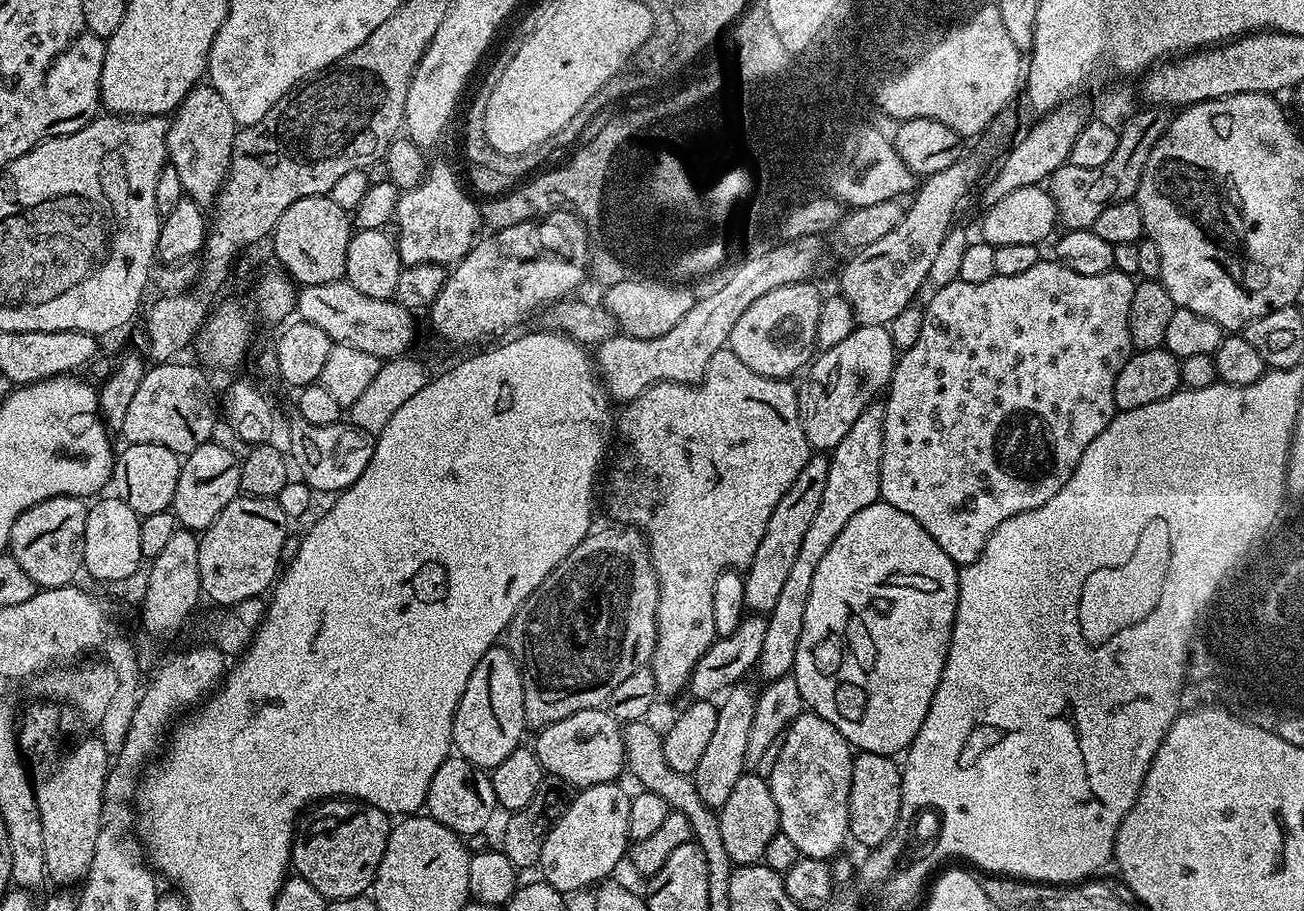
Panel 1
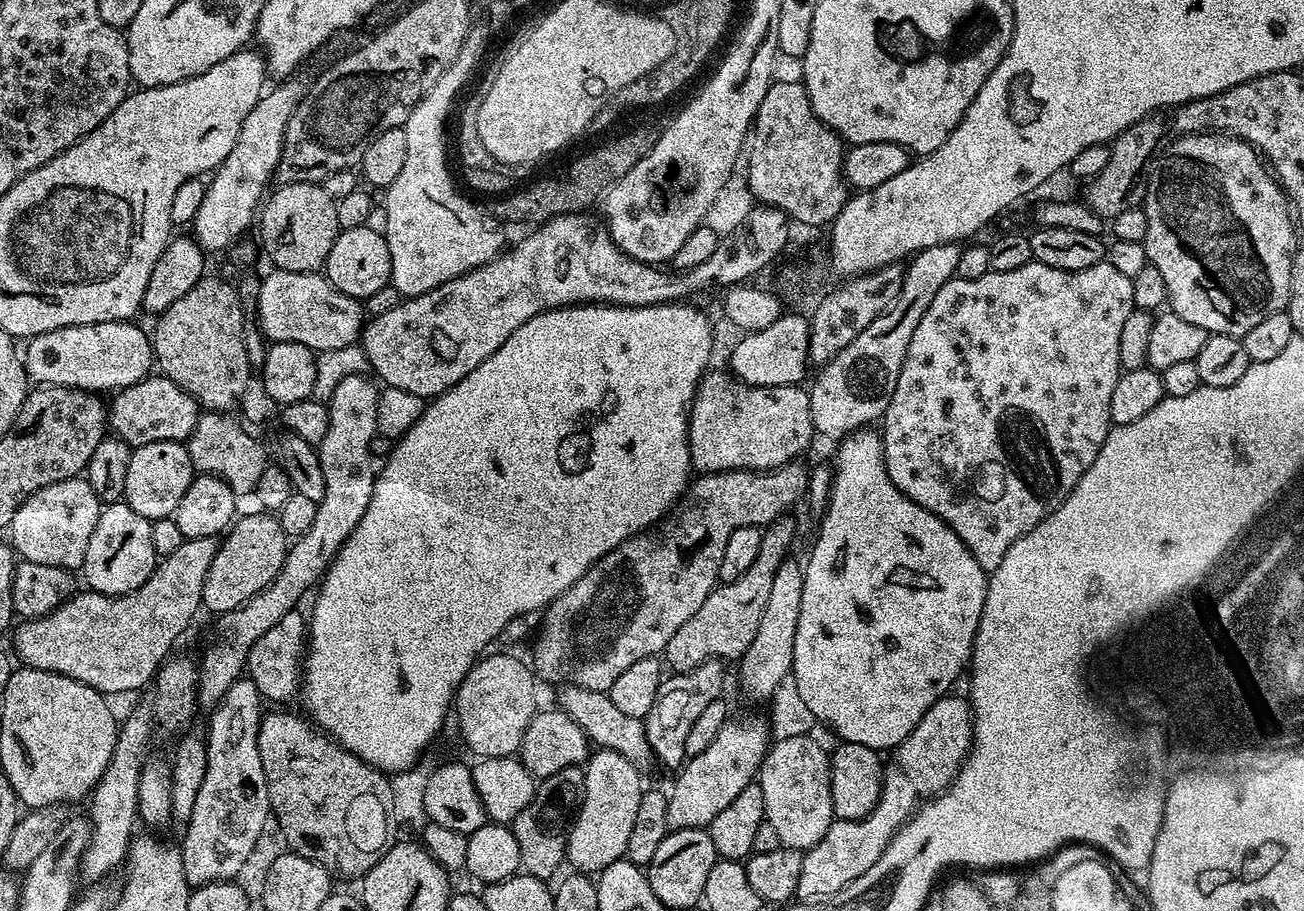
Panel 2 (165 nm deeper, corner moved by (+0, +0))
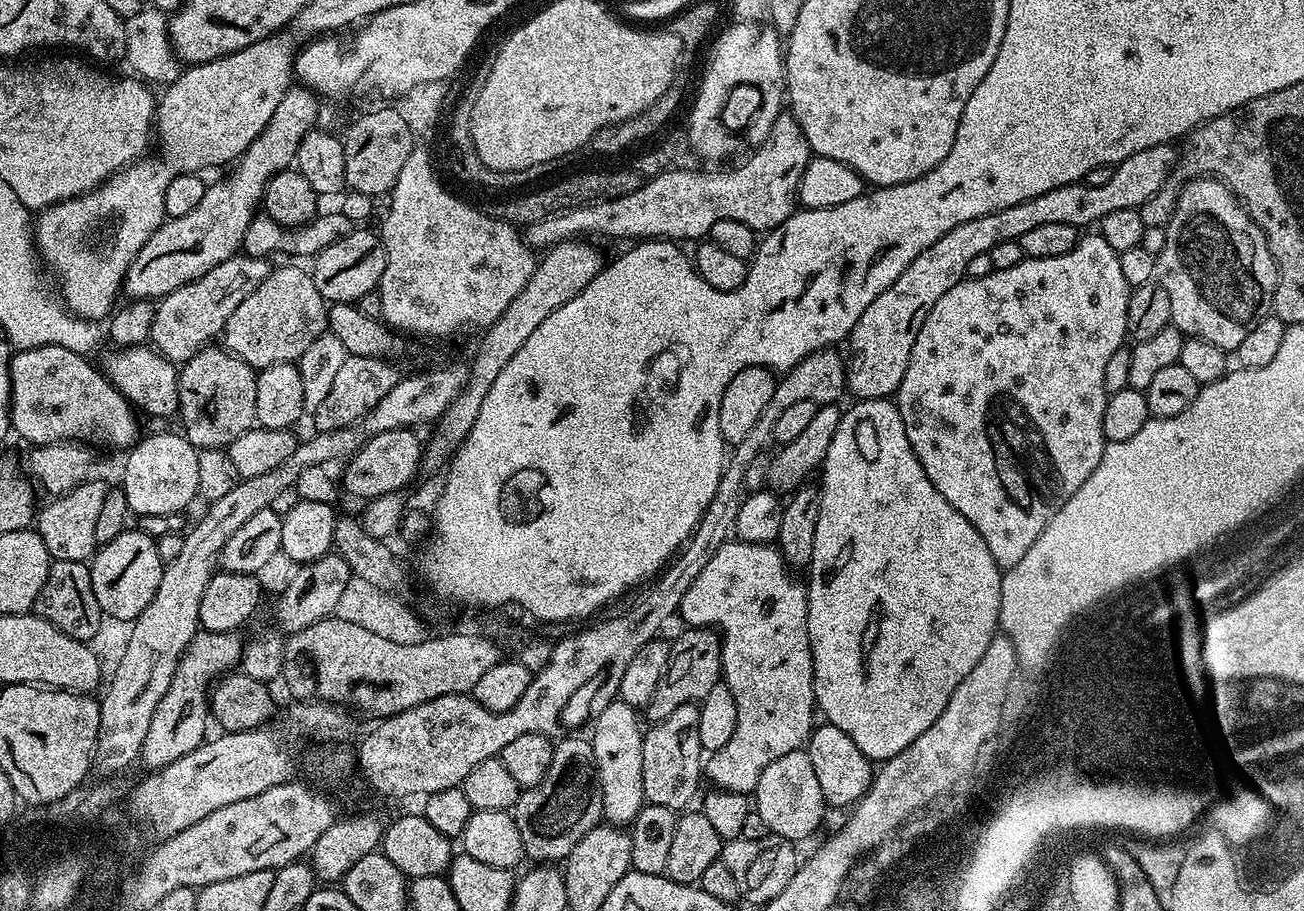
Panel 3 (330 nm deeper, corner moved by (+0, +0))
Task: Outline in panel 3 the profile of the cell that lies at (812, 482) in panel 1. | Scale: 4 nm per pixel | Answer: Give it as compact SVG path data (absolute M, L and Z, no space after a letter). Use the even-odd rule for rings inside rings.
M688 626L683 630L685 632L670 643L670 658L666 662L666 670L662 678L658 678L658 687L654 689L646 709L649 721L666 718L666 714L678 710L678 706L683 704L696 704L704 700L706 694L710 694L710 690L721 683L719 635L710 628Z

